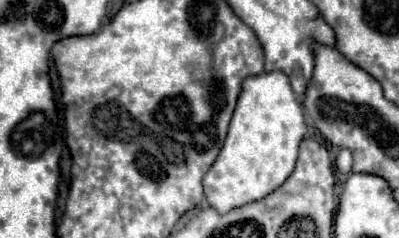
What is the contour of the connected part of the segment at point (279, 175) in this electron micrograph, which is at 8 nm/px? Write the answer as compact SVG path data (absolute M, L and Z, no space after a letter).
M280 71L248 77L230 121L224 147L204 175L204 195L208 205L224 215L236 207L270 195L290 177L304 133L304 111L288 83L288 77Z

